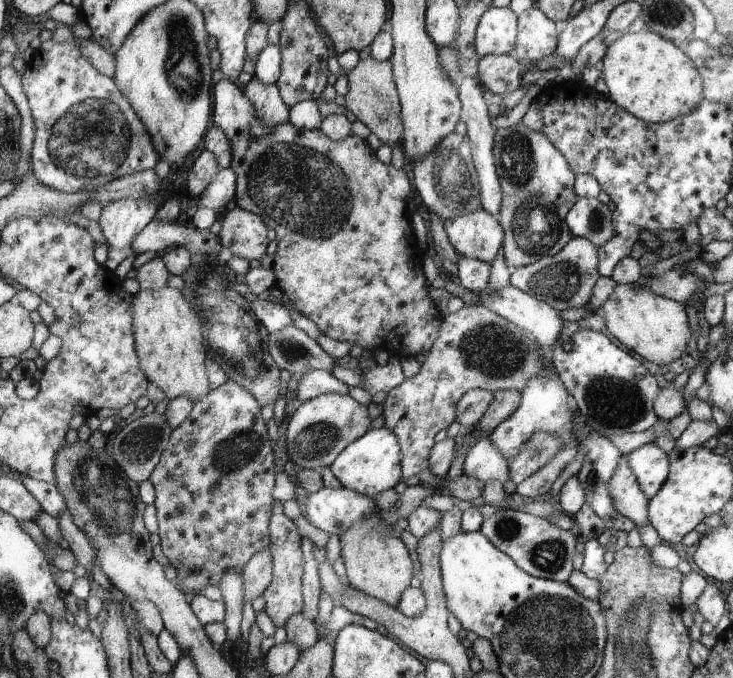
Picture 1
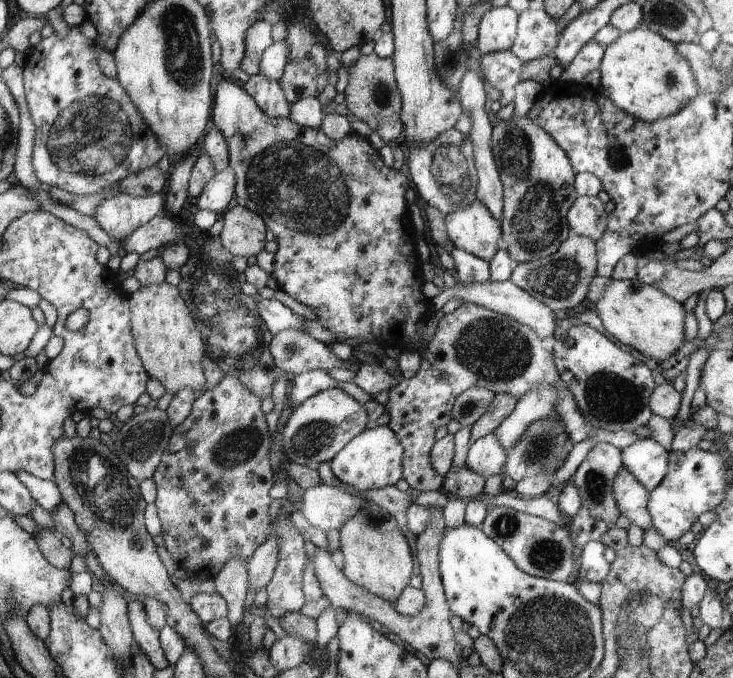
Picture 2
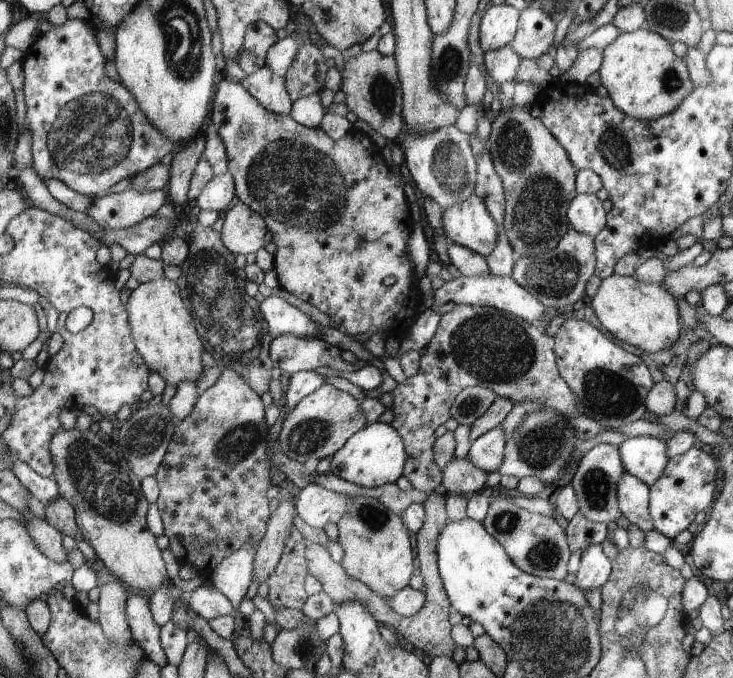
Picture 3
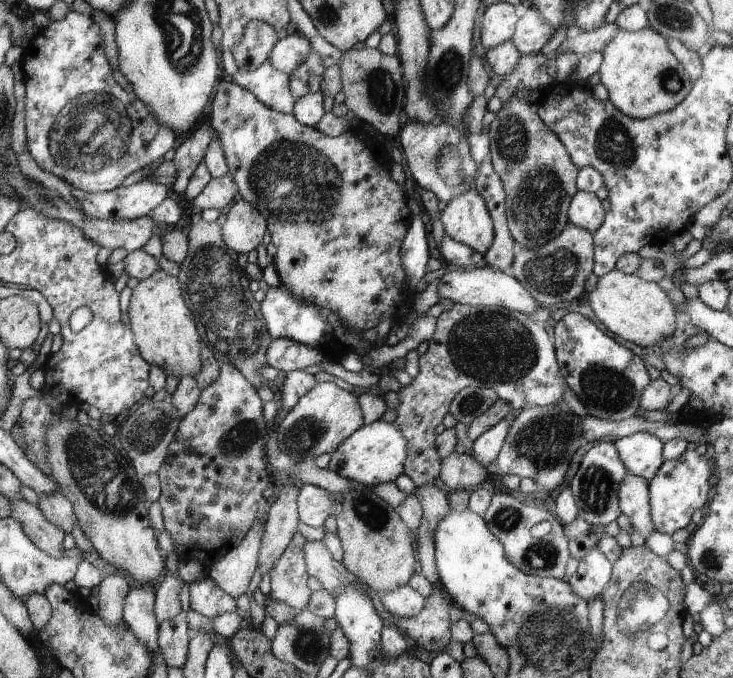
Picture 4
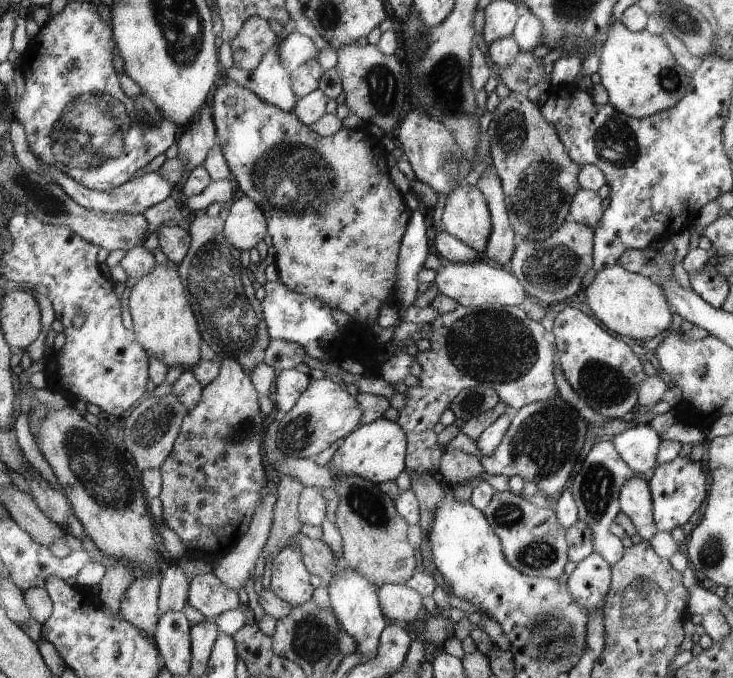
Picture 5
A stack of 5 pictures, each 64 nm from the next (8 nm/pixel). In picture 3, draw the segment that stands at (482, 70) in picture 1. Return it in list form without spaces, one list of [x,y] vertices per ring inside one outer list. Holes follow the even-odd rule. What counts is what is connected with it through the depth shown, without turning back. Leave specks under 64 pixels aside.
[[[506,45],[502,49],[485,52],[483,64],[486,72],[500,86],[504,82],[515,82],[521,59],[521,56],[518,56],[510,46]]]

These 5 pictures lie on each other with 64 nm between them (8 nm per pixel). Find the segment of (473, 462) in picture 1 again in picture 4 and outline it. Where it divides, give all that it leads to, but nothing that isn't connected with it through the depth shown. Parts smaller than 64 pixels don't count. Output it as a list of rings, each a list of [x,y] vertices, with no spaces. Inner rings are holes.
[[[504,417],[501,421],[496,423],[496,426],[484,431],[484,434],[481,434],[472,443],[470,455],[485,467],[496,462],[499,452],[504,446],[510,425],[510,420]]]

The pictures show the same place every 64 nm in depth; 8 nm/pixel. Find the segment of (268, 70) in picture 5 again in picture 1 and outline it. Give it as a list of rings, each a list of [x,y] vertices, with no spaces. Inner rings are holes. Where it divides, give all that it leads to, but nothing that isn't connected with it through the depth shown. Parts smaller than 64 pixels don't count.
[[[253,78],[244,88],[248,99],[255,105],[255,113],[265,127],[290,122],[290,107],[283,101],[279,87],[265,85]]]

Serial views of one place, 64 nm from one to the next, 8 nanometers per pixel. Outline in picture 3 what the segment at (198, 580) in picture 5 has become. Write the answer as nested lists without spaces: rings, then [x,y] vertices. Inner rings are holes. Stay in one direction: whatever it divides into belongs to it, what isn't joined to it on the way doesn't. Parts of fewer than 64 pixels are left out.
[[[200,586],[192,591],[188,608],[196,615],[206,618],[209,622],[216,617],[231,615],[233,606],[230,600],[214,586]]]

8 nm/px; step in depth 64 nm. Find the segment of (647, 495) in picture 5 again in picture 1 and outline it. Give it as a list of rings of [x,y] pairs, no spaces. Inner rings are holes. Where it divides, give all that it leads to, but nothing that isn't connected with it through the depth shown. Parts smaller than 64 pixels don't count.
[[[621,455],[612,478],[607,482],[607,489],[618,513],[630,518],[636,526],[649,522],[649,500],[640,490],[625,455]]]

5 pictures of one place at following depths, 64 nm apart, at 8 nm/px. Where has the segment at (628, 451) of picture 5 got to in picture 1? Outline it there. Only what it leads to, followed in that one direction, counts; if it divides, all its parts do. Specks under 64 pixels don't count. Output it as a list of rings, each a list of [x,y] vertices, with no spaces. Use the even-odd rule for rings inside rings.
[[[648,443],[625,456],[637,478],[640,490],[650,501],[653,499],[670,474],[670,455],[658,445]]]

